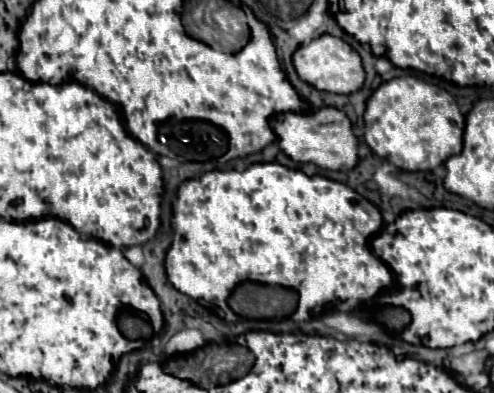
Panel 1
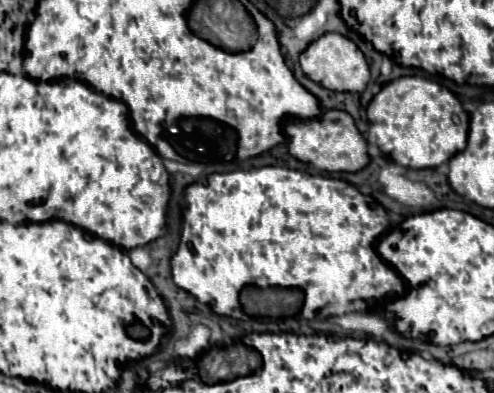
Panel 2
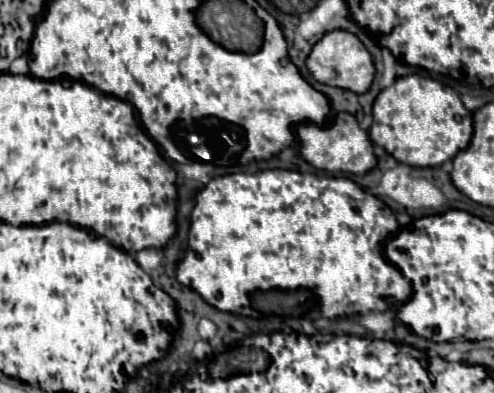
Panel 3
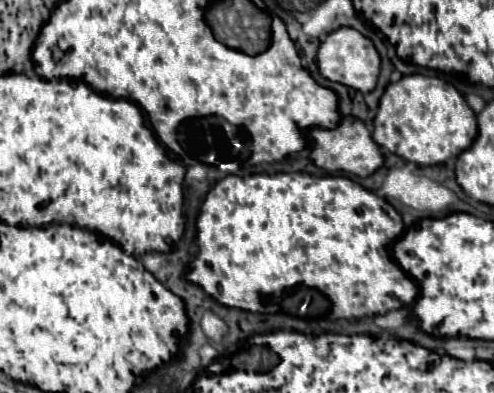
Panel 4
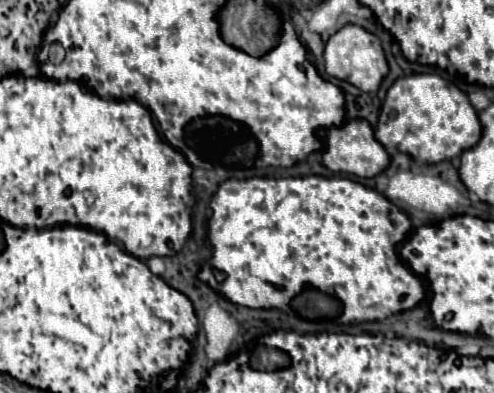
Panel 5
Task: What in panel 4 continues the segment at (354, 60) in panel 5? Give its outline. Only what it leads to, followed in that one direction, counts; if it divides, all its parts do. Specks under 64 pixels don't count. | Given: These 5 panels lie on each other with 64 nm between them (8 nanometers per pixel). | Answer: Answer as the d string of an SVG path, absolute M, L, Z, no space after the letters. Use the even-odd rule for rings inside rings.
M338 28L332 34L326 36L326 40L320 44L316 52L316 66L322 74L322 78L330 82L340 82L344 86L350 86L354 90L360 90L362 94L368 94L376 86L376 78L380 72L380 56L374 50L372 42L364 38L354 28Z

